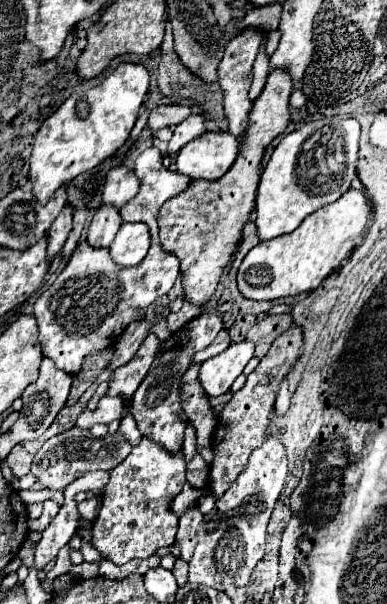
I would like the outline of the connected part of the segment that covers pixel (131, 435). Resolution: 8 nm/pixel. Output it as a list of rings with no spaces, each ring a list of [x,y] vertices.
[[[130,411],[120,419],[120,427],[118,427],[118,433],[130,443],[130,445],[136,445],[140,441],[140,431],[134,423],[134,417],[130,415]]]

